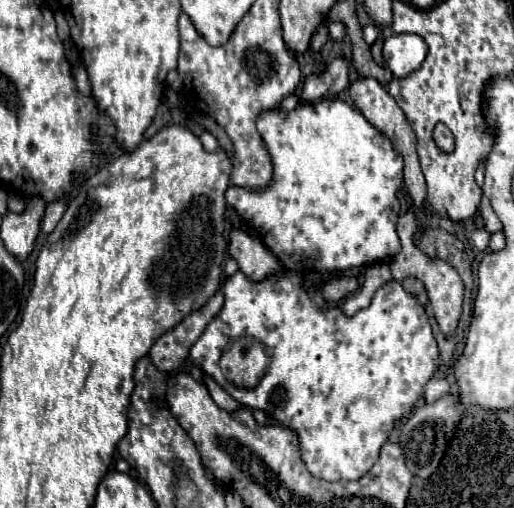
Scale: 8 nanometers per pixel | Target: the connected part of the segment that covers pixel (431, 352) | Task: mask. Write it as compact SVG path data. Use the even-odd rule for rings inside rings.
M237 271L225 279L221 289L225 303L191 347L191 363L199 365L245 407L261 409L281 425L297 431L301 457L311 475L327 481L353 481L363 477L377 461L379 449L389 439L395 419L403 419L411 413L417 399L423 395L423 387L437 373L439 347L425 309L415 297L405 293L399 281L389 281L387 285L379 287L371 305L353 317L345 317L339 307L333 307L331 311L317 309L309 299L309 293L301 287L301 275L297 273L277 273L265 277L263 281L251 281ZM233 335L245 335L259 341L265 345L267 355L271 355L269 367L255 389L235 389L223 377L219 359L225 345L233 341Z

